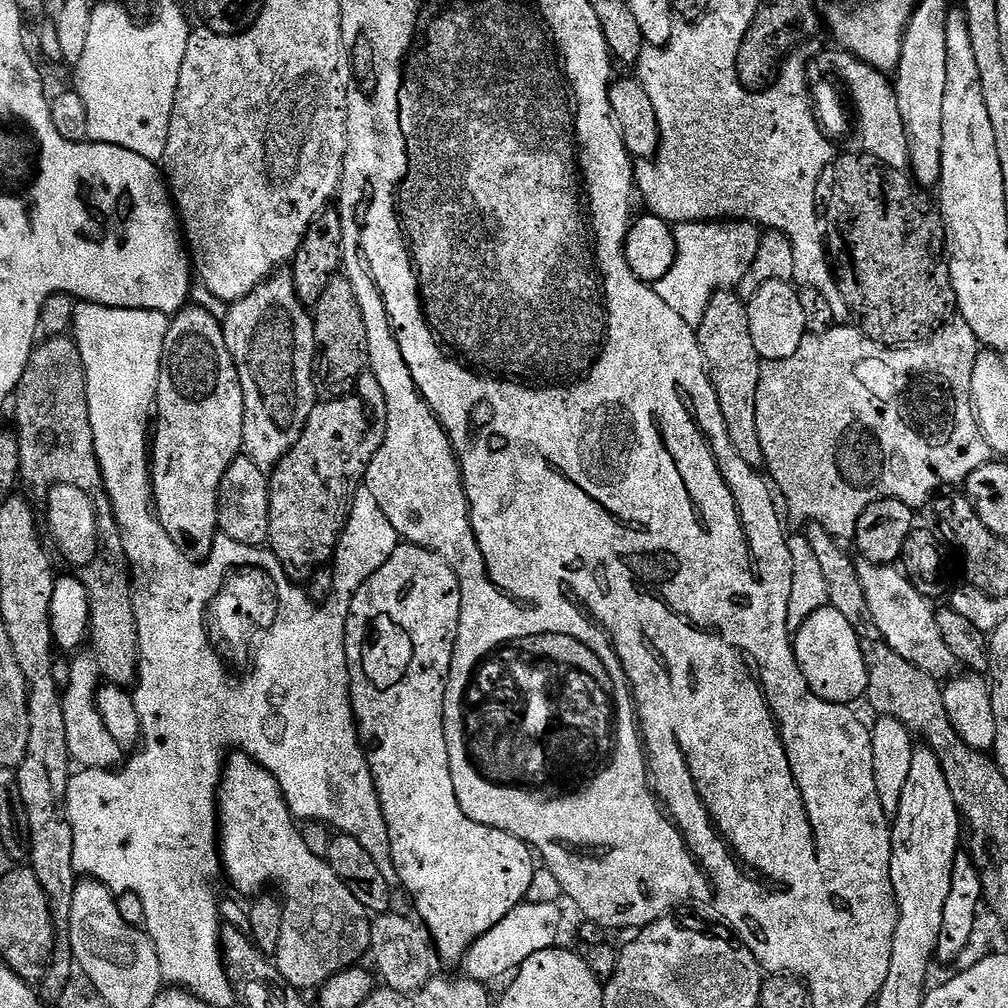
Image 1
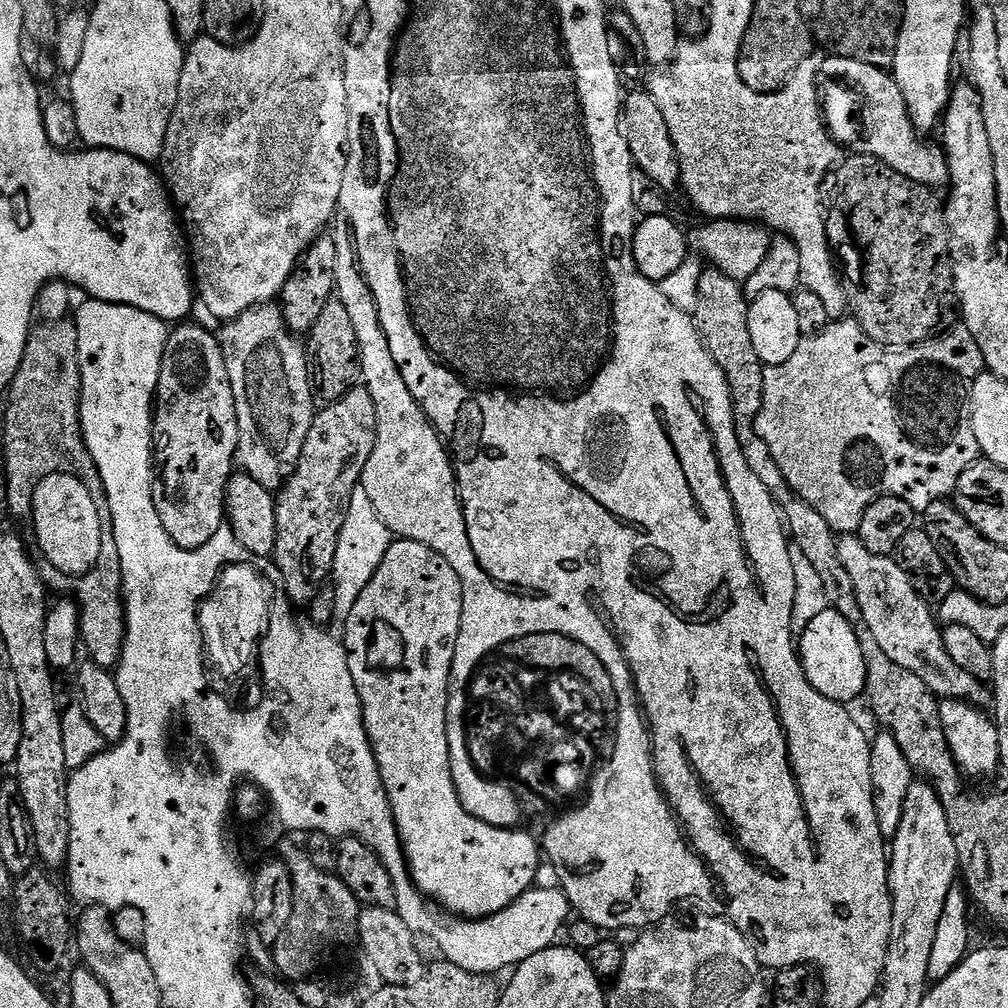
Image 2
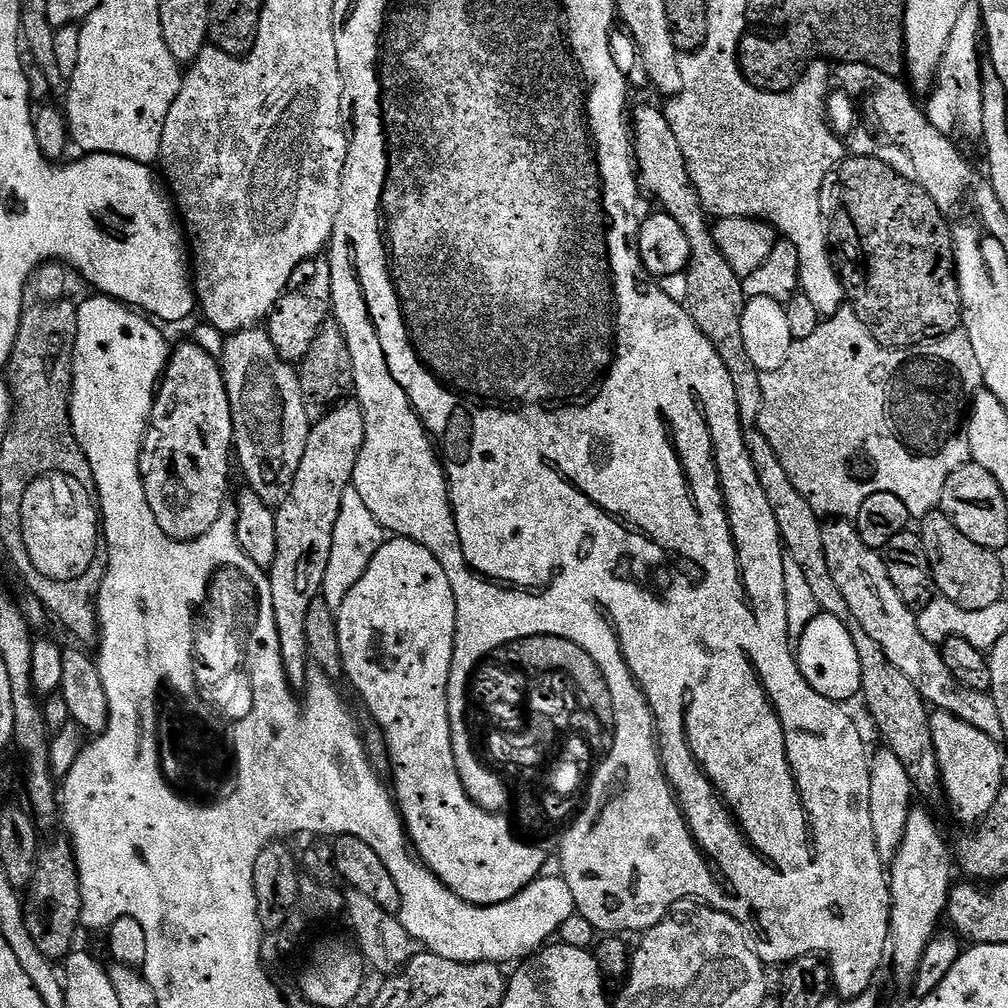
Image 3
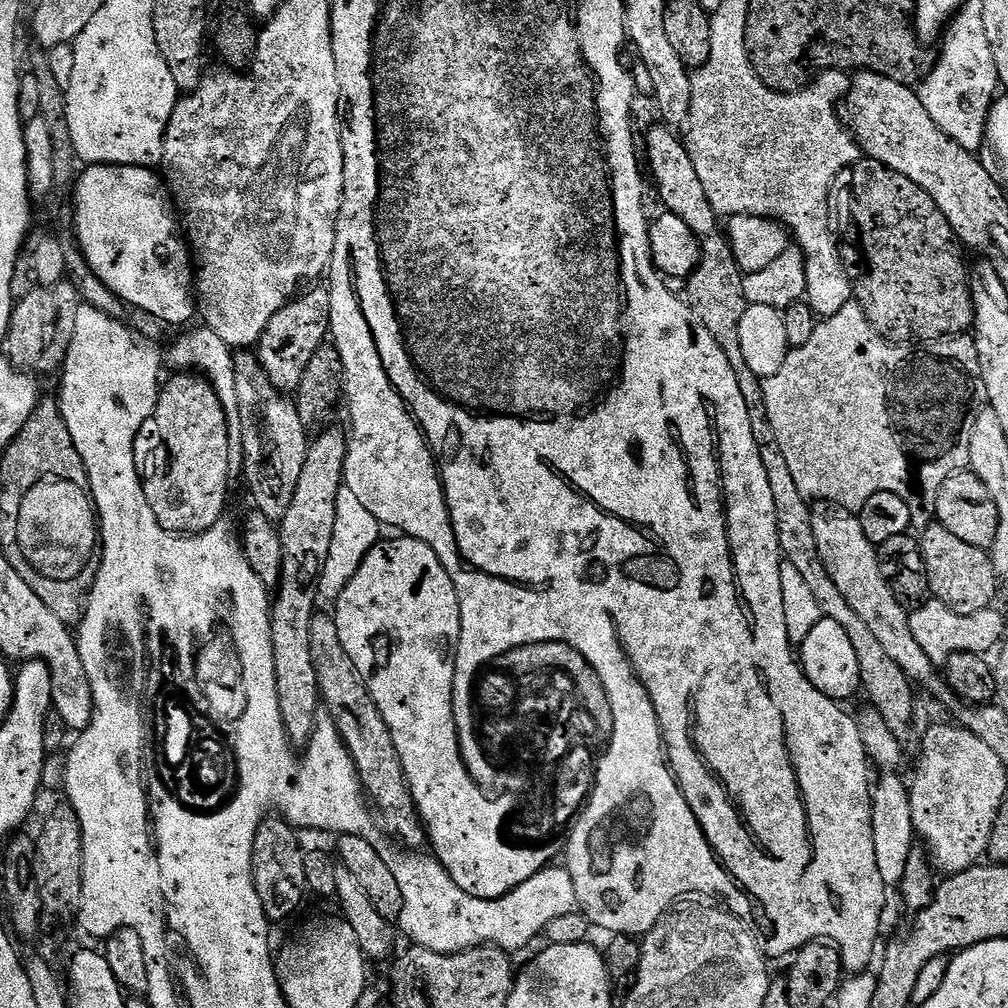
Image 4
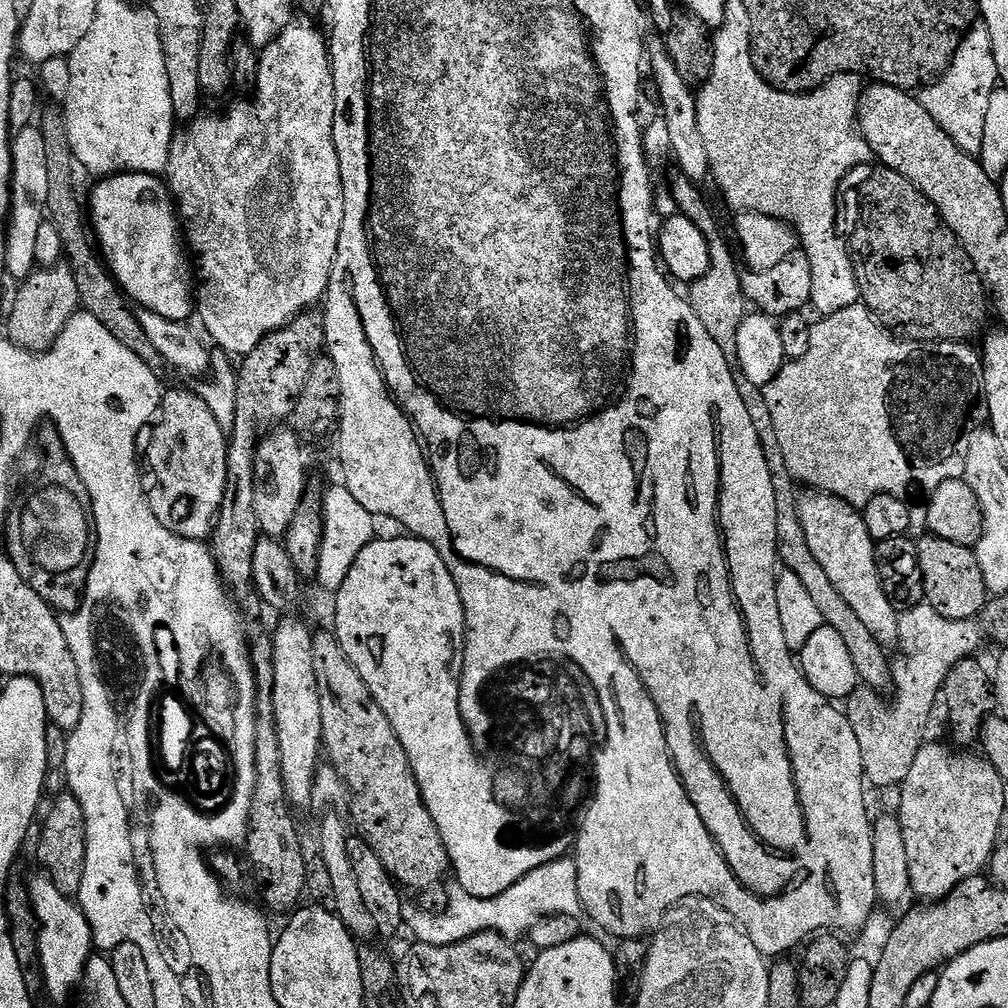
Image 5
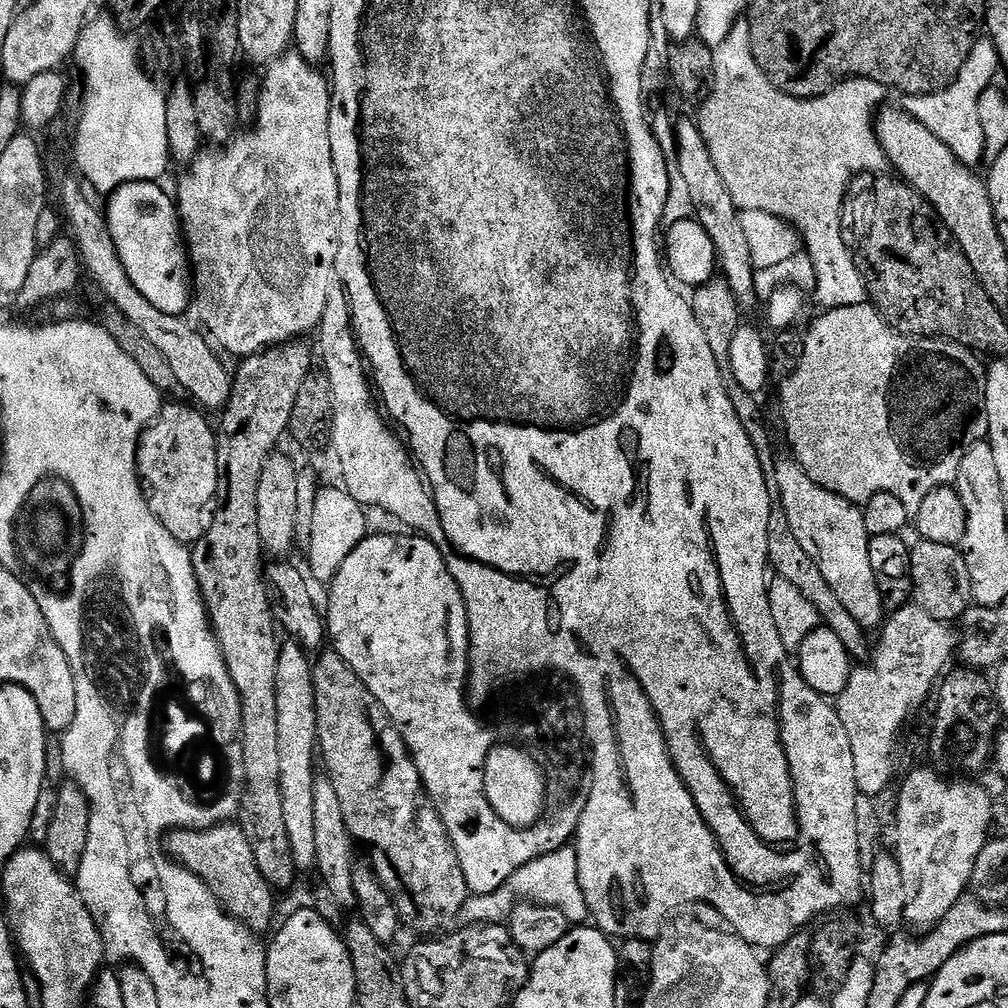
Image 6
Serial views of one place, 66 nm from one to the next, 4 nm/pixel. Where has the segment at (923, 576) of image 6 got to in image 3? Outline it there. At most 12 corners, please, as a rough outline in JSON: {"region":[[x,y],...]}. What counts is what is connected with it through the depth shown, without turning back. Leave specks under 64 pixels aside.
{"region":[[943,511],[923,524],[943,599],[986,610],[1005,599],[1004,564]]}

